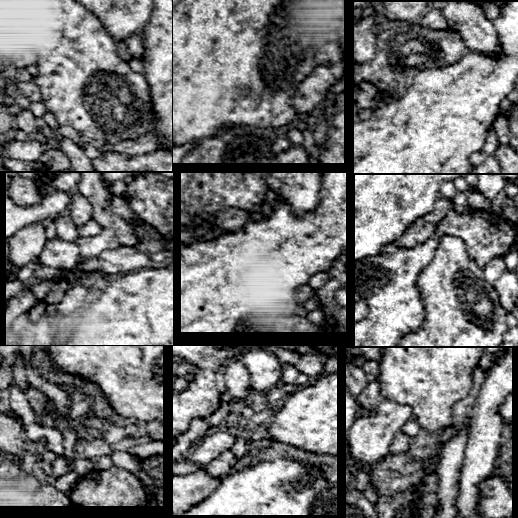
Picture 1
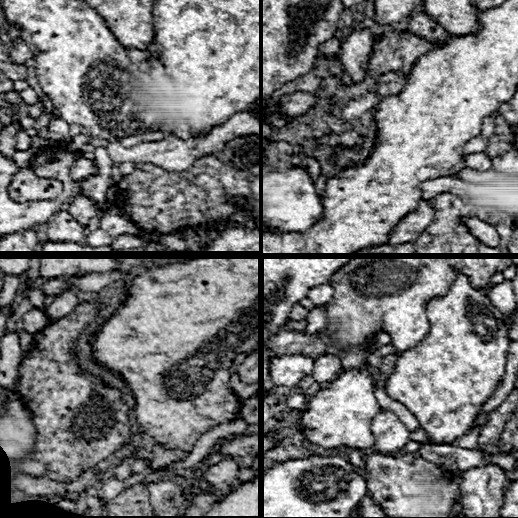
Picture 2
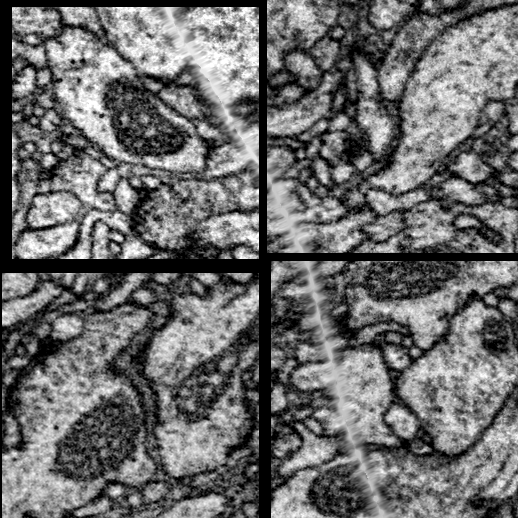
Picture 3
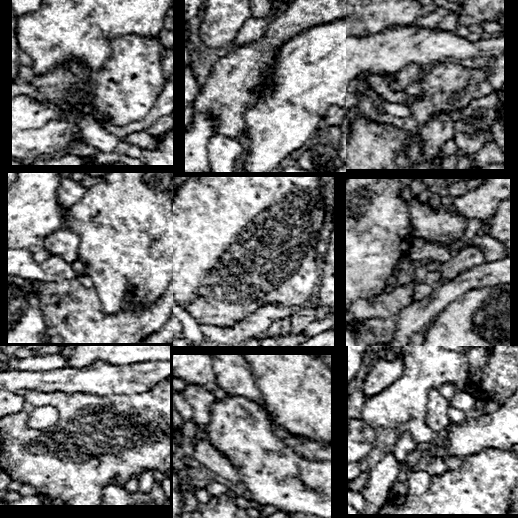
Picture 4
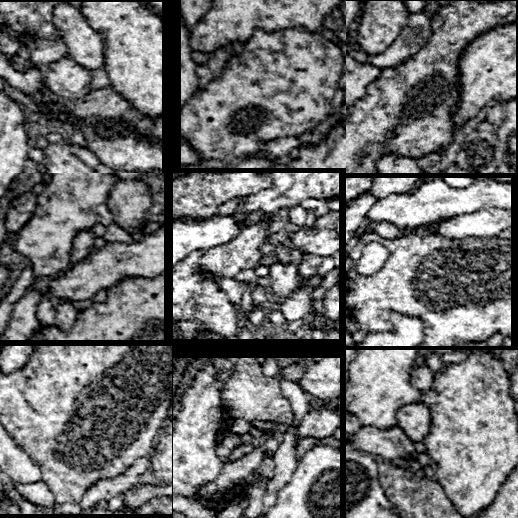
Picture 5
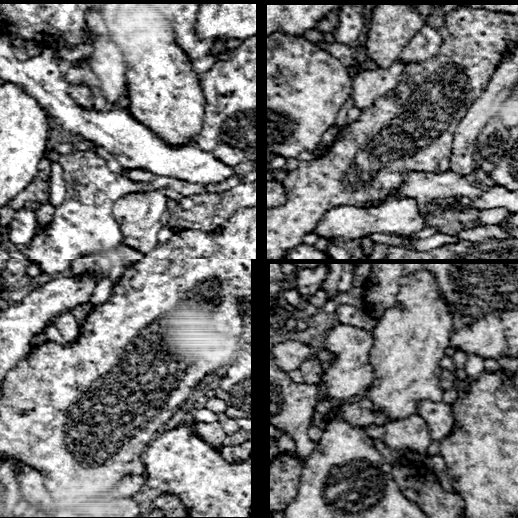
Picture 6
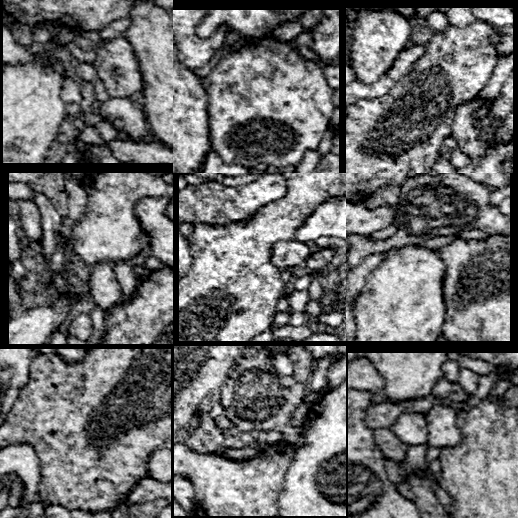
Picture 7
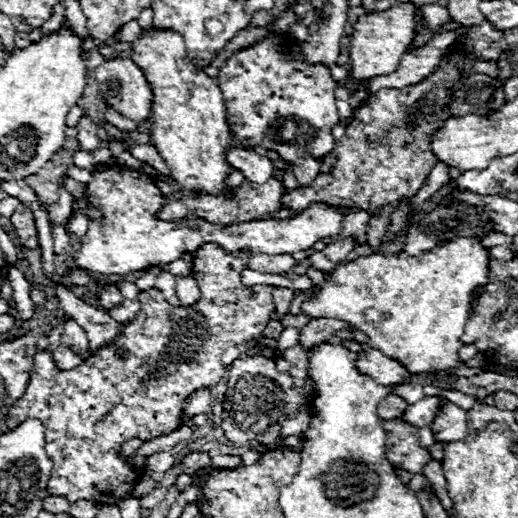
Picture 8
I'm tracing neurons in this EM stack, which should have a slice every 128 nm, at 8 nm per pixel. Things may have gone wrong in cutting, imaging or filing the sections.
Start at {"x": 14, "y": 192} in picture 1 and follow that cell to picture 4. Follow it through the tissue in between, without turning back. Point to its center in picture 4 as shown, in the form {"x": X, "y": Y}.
{"x": 384, "y": 373}

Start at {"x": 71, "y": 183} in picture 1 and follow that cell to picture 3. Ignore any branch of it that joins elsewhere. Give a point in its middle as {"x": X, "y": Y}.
{"x": 108, "y": 184}

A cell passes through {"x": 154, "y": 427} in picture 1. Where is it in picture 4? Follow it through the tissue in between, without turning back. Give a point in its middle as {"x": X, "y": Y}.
{"x": 303, "y": 317}

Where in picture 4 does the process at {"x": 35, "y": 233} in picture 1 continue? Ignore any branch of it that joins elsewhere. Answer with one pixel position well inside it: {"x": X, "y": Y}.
{"x": 361, "y": 438}

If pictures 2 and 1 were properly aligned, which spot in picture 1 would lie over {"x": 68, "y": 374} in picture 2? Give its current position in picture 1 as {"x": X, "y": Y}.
{"x": 59, "y": 363}

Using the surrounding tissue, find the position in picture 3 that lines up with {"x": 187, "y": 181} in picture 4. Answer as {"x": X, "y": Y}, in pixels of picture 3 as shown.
{"x": 29, "y": 368}

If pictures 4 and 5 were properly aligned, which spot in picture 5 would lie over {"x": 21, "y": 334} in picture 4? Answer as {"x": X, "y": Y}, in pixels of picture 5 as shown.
{"x": 358, "y": 514}

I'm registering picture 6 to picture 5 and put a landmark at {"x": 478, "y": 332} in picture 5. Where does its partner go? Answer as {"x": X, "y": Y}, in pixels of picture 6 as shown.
{"x": 495, "y": 332}

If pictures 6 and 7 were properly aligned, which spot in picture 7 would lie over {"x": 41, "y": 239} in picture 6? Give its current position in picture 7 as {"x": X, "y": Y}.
{"x": 52, "y": 233}

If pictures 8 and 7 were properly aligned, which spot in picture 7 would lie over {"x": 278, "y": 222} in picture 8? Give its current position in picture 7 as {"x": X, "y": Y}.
{"x": 284, "y": 217}

